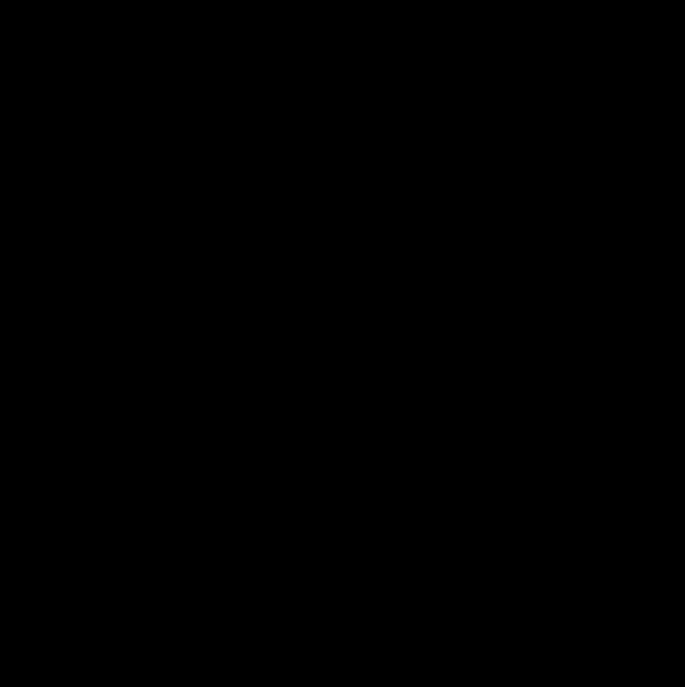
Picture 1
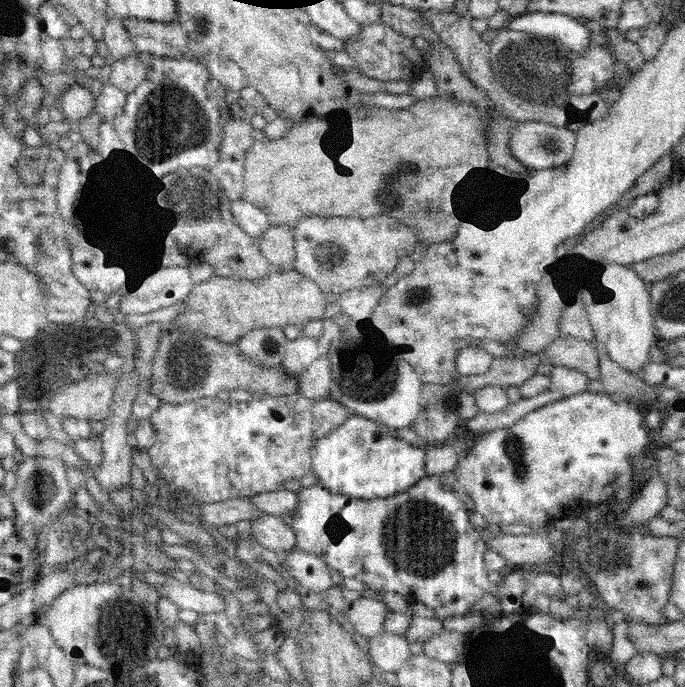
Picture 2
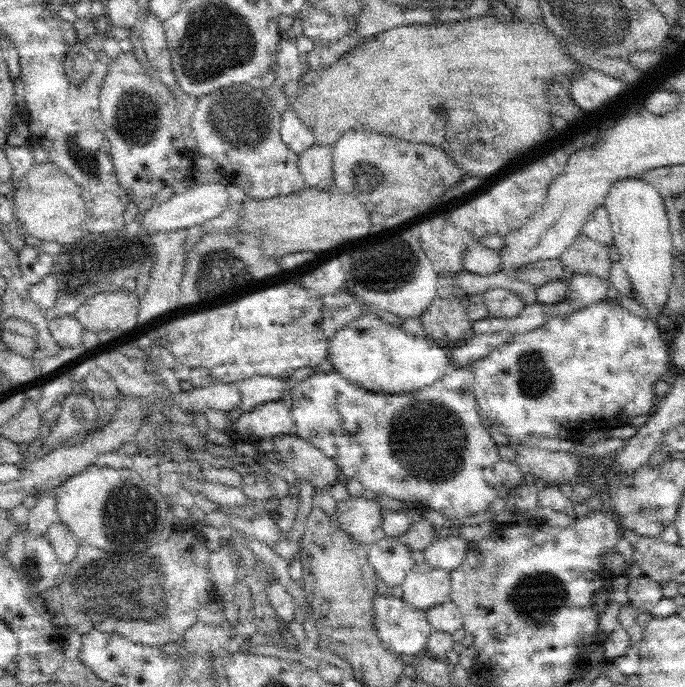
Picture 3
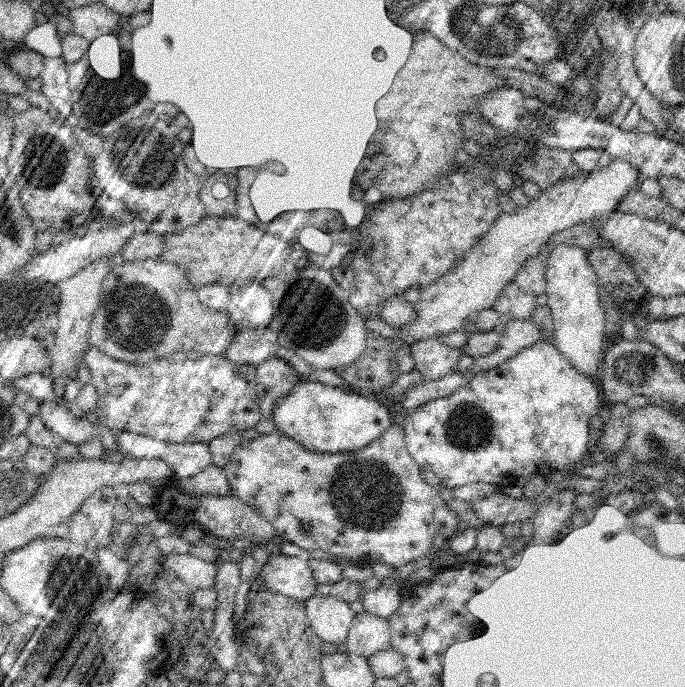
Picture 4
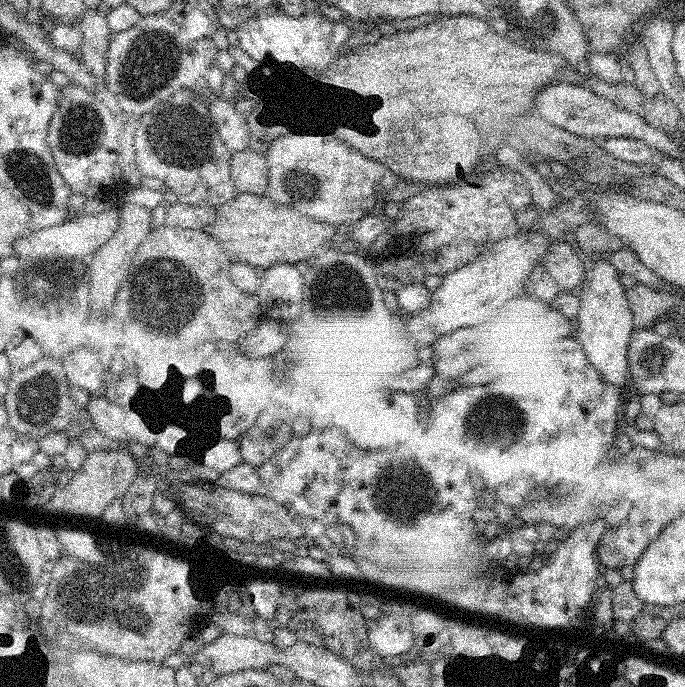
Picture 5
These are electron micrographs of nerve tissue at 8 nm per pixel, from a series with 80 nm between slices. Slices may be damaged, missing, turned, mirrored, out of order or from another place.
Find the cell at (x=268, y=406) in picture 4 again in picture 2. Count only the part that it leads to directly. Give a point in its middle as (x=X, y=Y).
(x=328, y=414)

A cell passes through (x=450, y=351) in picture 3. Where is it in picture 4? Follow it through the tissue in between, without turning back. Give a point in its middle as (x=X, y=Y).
(x=420, y=394)

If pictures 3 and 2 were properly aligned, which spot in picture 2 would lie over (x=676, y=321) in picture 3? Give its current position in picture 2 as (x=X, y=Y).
(x=660, y=403)

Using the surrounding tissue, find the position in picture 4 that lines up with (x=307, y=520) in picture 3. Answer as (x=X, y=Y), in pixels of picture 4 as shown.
(x=247, y=579)

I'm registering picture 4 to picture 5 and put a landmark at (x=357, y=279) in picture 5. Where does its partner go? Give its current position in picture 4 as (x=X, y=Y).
(x=329, y=293)

